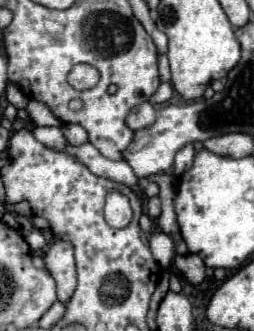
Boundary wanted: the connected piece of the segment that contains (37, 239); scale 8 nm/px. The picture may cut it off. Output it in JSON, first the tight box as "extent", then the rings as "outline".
{"extent":[26,228,46,250],"outline":[[[32,228],[32,230],[30,230],[30,234],[26,236],[26,242],[30,244],[32,250],[44,248],[44,244],[46,244],[46,240],[44,240],[44,236],[42,236],[42,232],[40,232],[38,228]]]}

